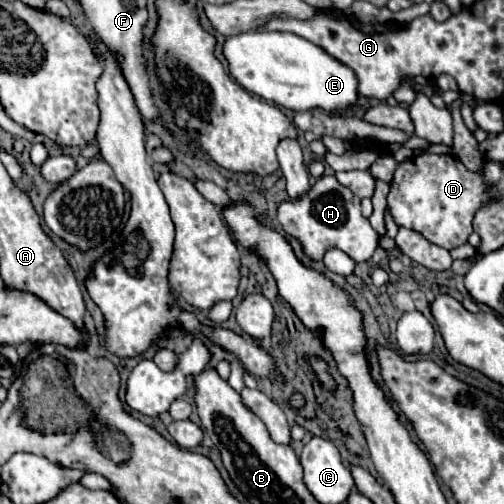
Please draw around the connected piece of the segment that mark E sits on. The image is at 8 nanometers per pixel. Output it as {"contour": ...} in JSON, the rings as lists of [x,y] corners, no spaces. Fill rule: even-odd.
{"contour":[[[248,31],[248,33],[240,33],[234,35],[230,39],[226,39],[222,53],[230,65],[230,75],[250,93],[272,101],[276,105],[282,105],[286,109],[292,111],[306,111],[306,109],[324,109],[328,113],[334,111],[344,111],[348,105],[356,103],[358,93],[358,81],[352,69],[348,69],[346,65],[338,63],[336,59],[332,59],[326,51],[322,51],[320,47],[312,45],[310,41],[294,35],[294,33],[276,33],[276,31]]]}

